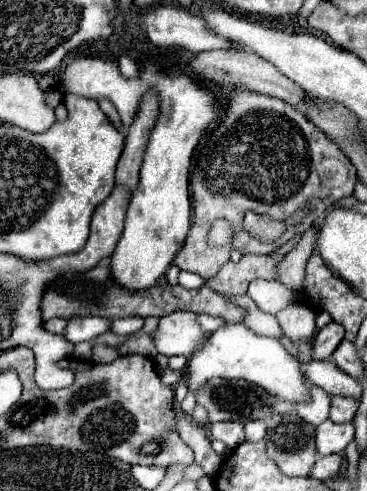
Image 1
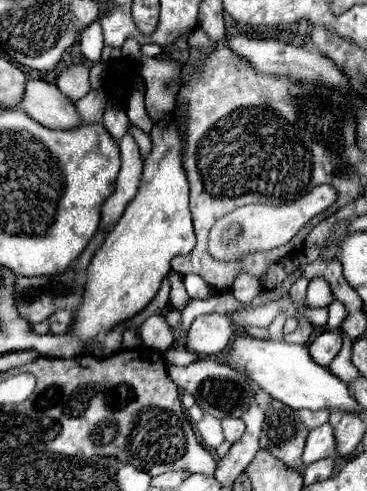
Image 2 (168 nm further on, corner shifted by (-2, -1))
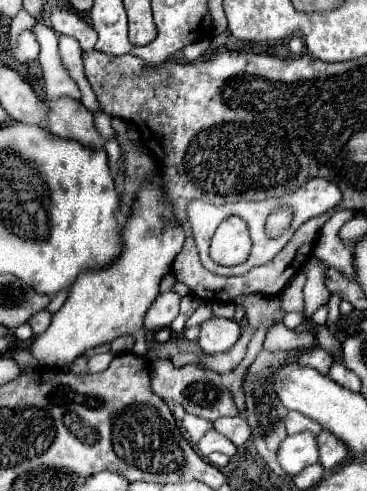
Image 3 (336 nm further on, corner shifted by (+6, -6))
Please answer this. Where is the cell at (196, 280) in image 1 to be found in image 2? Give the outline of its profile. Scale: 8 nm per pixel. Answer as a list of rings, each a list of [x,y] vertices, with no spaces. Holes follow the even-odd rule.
[[[194,274],[185,275],[183,281],[191,299],[208,299],[210,297],[212,289],[199,275],[197,277],[194,277]]]

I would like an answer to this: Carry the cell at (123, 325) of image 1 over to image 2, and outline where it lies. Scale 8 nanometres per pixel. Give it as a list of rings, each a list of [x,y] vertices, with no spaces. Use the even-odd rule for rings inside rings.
[[[152,315],[148,317],[140,327],[138,327],[138,335],[144,343],[144,347],[166,353],[172,347],[172,331],[166,325],[162,315]]]

